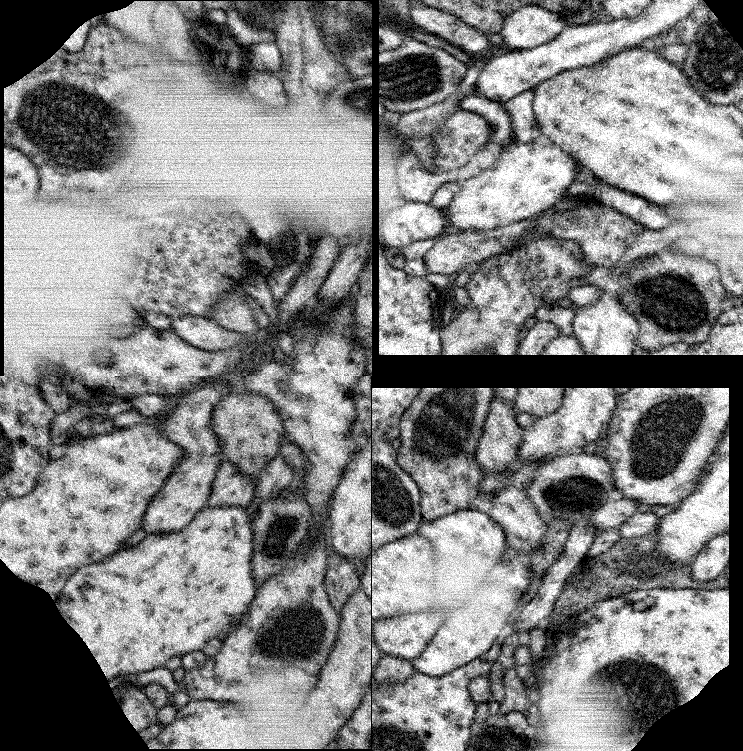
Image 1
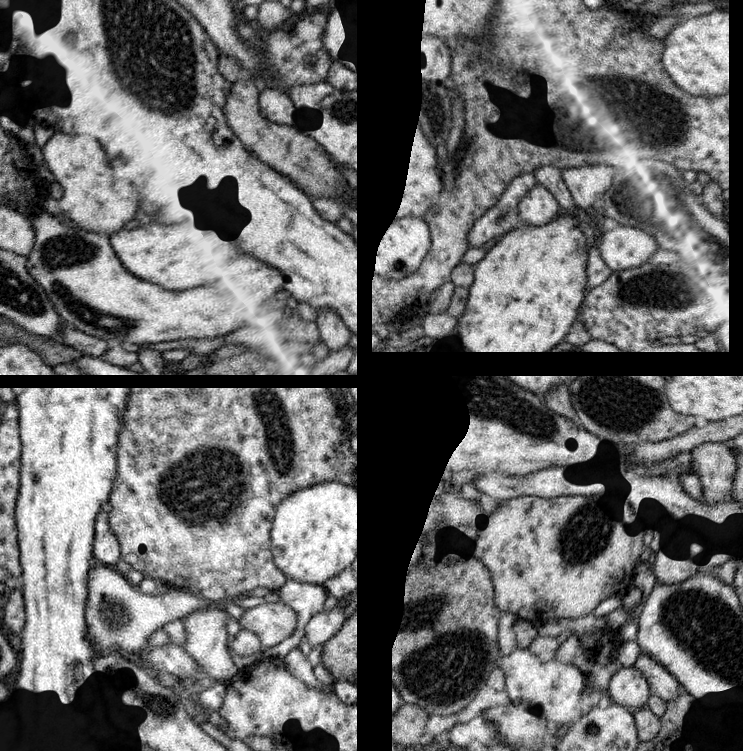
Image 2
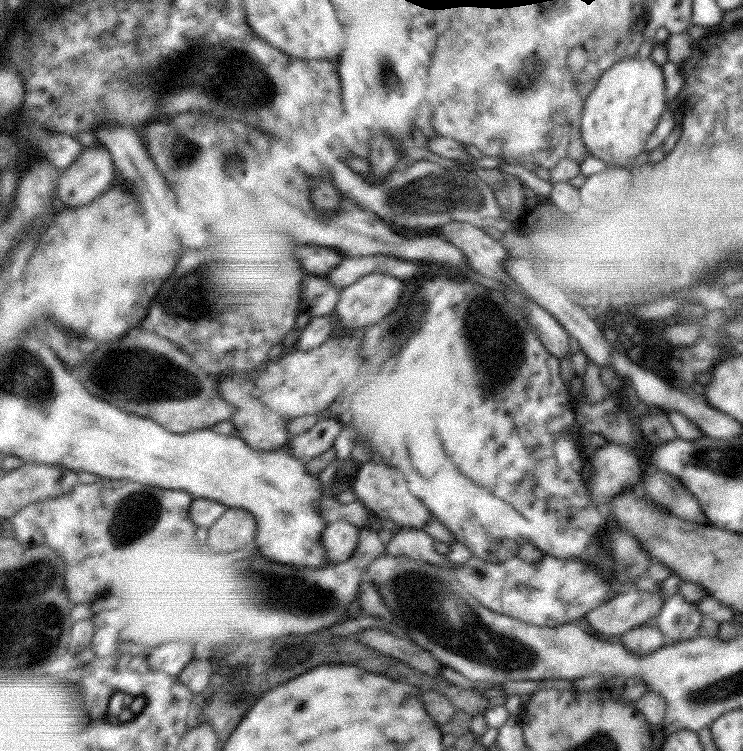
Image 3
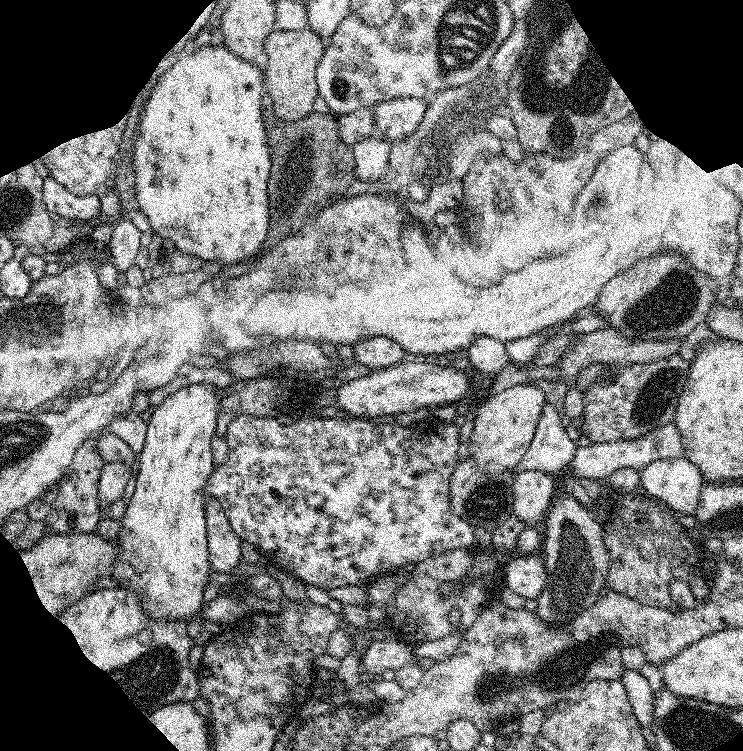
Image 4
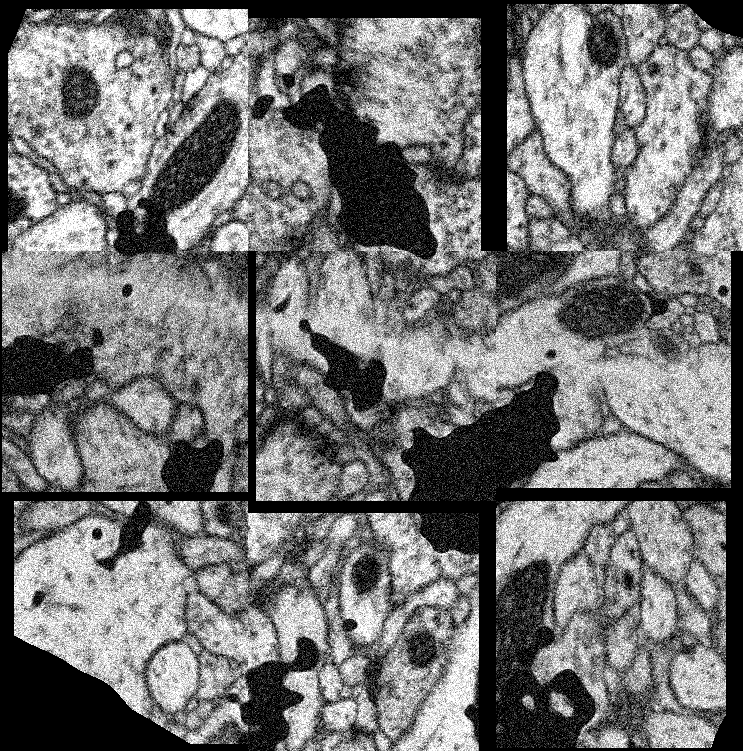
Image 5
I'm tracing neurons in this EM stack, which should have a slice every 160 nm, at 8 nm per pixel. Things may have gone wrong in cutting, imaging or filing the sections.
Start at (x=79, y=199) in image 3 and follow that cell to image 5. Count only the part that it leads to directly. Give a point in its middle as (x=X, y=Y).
(x=52, y=448)

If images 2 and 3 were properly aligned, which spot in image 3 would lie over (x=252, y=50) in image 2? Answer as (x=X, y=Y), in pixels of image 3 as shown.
(x=583, y=383)

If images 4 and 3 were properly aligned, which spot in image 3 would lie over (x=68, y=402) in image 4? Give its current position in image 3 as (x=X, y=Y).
(x=633, y=696)

